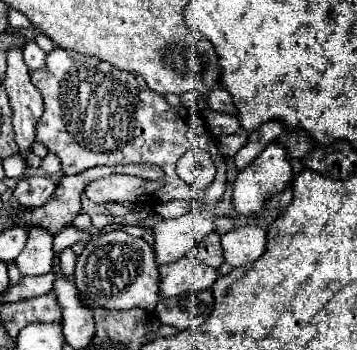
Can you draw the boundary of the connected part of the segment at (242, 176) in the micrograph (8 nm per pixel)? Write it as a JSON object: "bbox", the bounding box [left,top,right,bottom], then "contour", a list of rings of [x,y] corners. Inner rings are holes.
{"bbox":[233,144,293,216],"contour":[[[269,144],[251,164],[247,164],[247,168],[243,168],[235,182],[233,182],[233,208],[237,210],[239,216],[259,216],[265,202],[277,194],[283,192],[289,182],[291,182],[293,174],[291,174],[291,164],[287,160],[287,156],[283,156],[283,148],[279,148],[279,144]]]}

